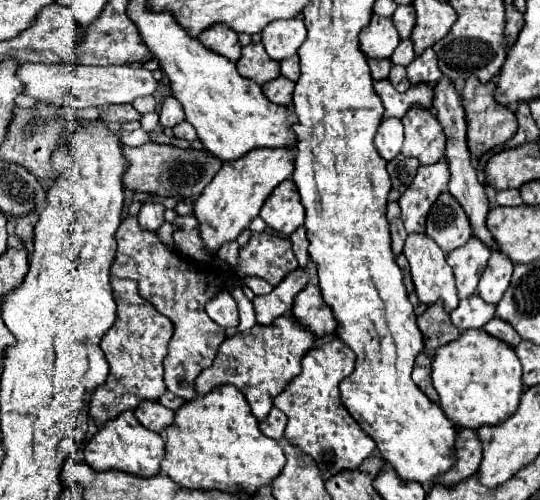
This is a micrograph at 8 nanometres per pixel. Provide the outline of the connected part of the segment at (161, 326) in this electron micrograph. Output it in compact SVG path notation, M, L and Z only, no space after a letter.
M110 277L114 289L114 301L118 305L116 321L102 337L102 351L110 363L110 373L104 385L96 387L90 399L90 413L98 425L106 419L118 417L122 411L132 411L142 399L158 399L166 385L162 381L162 359L166 355L168 341L172 337L172 321L156 311L152 303L140 297L138 285L132 279Z

